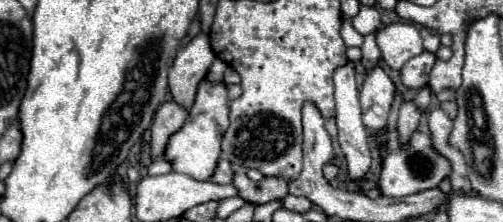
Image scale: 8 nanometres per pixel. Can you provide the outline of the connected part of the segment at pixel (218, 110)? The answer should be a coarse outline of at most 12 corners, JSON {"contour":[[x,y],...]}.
{"contour":[[200,82],[168,138],[172,172],[212,178],[230,124],[226,84]]}

